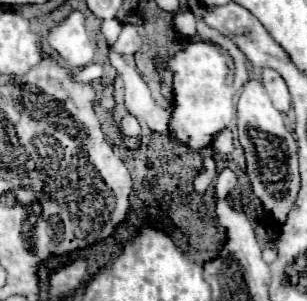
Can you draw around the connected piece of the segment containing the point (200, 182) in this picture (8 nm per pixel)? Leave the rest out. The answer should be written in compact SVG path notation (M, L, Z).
M204 157L202 167L196 171L196 177L194 177L194 189L198 193L204 193L212 185L214 177L216 177L216 161L214 157Z

